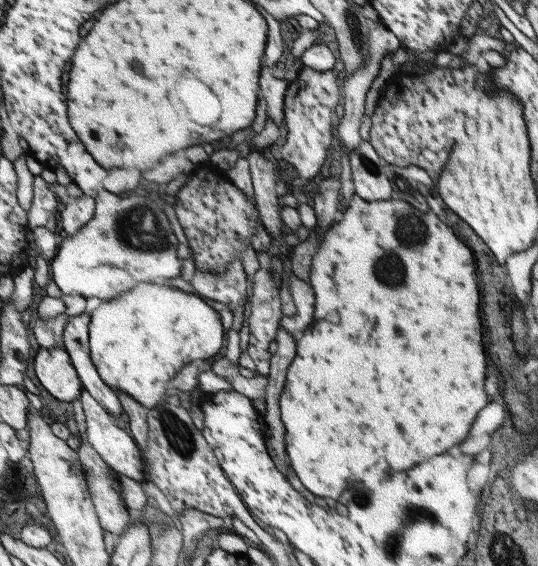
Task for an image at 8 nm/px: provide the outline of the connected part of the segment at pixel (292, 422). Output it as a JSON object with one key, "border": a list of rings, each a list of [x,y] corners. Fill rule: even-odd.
{"border":[[[357,194],[353,196],[349,208],[343,210],[343,220],[335,222],[327,231],[319,230],[318,252],[312,261],[310,284],[315,294],[313,329],[309,328],[300,333],[296,340],[294,360],[289,365],[285,377],[285,387],[280,397],[281,419],[287,433],[285,433],[286,452],[293,471],[298,475],[302,484],[317,497],[330,497],[339,501],[352,483],[365,481],[367,487],[375,489],[383,479],[391,477],[395,471],[413,469],[415,465],[445,453],[453,445],[459,445],[461,439],[469,435],[469,429],[477,417],[477,413],[489,403],[485,395],[485,351],[483,351],[483,335],[481,335],[481,317],[479,317],[479,287],[469,289],[469,279],[475,279],[475,263],[471,249],[463,245],[453,231],[437,219],[437,215],[421,213],[416,206],[393,197],[385,201],[367,201]],[[379,237],[379,255],[377,255],[377,269],[375,269],[375,247]]]}

